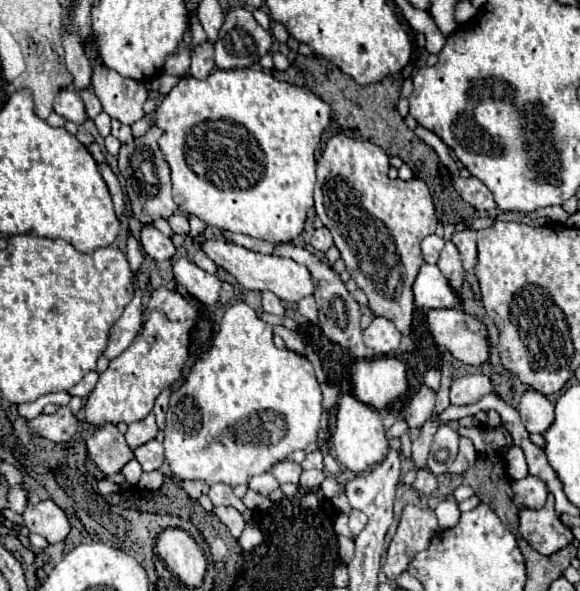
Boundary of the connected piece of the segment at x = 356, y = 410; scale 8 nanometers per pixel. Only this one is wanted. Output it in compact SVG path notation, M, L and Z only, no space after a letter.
M342 394L338 400L338 414L336 414L336 428L332 434L332 446L336 450L336 460L352 472L364 472L368 466L382 462L388 452L388 438L386 438L380 412L360 402L352 394Z

